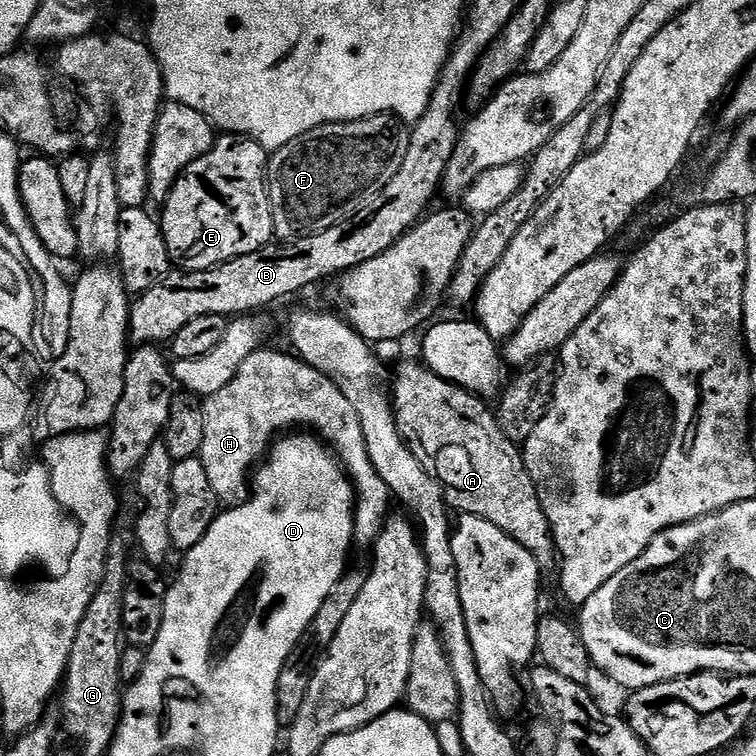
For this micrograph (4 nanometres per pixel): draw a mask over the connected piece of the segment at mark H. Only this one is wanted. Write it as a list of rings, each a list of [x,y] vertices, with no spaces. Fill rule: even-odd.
[[[261,350],[250,354],[250,358],[242,362],[238,374],[234,374],[234,378],[230,378],[230,382],[226,382],[226,386],[222,386],[218,394],[207,397],[203,401],[202,411],[204,437],[199,457],[202,466],[206,466],[206,478],[210,478],[210,486],[214,490],[217,501],[236,502],[245,495],[250,473],[267,457],[278,434],[287,433],[289,430],[311,430],[319,439],[330,445],[331,451],[340,461],[344,471],[348,473],[348,478],[356,490],[355,543],[375,545],[376,539],[384,529],[385,520],[389,519],[388,507],[394,504],[394,497],[386,482],[378,476],[374,462],[370,460],[370,454],[366,448],[366,434],[362,434],[362,422],[354,406],[350,406],[346,394],[342,394],[342,390],[338,390],[336,383],[326,374],[314,370],[314,366],[310,366],[295,354],[287,356],[284,352]]]

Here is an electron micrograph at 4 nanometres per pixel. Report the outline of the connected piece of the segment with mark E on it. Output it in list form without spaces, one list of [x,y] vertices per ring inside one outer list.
[[[224,134],[216,141],[216,145],[202,158],[198,158],[176,179],[176,185],[170,190],[167,200],[163,201],[164,216],[159,217],[160,228],[164,232],[166,238],[166,246],[168,253],[172,259],[173,265],[177,269],[185,272],[197,272],[198,270],[206,270],[207,268],[217,268],[220,264],[224,264],[227,260],[233,260],[239,256],[248,256],[254,250],[258,250],[262,246],[266,246],[273,239],[272,231],[272,207],[270,206],[270,198],[268,197],[268,162],[270,156],[265,152],[262,145],[251,136],[237,136],[235,134]]]

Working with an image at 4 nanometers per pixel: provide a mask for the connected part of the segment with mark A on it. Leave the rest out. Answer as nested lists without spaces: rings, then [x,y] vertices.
[[[404,360],[397,366],[396,372],[394,368],[394,383],[391,385],[392,390],[392,407],[396,409],[396,425],[399,427],[404,441],[408,443],[408,448],[422,462],[422,466],[426,469],[434,479],[440,483],[444,491],[444,501],[448,503],[449,509],[455,510],[457,513],[465,516],[477,516],[478,518],[486,518],[486,522],[494,522],[494,526],[498,526],[498,530],[502,530],[506,534],[510,534],[510,538],[514,538],[514,542],[518,542],[522,546],[526,546],[526,550],[530,550],[530,554],[538,562],[541,573],[555,573],[558,568],[558,557],[556,554],[556,539],[552,537],[552,527],[546,518],[546,510],[542,510],[542,502],[538,498],[538,490],[534,486],[534,482],[530,478],[530,474],[524,465],[524,453],[521,445],[515,440],[511,440],[504,433],[500,425],[497,413],[487,408],[489,406],[480,396],[473,392],[468,392],[462,386],[455,384],[441,374],[439,371],[431,372],[424,364],[419,364],[416,360]]]

